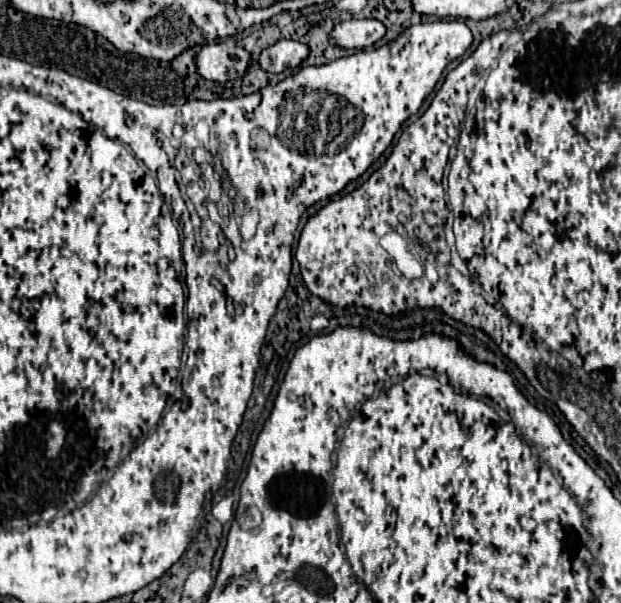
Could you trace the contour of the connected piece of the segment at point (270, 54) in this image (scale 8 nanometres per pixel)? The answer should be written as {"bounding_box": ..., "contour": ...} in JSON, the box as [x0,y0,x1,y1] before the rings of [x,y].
{"bounding_box":[259,39,311,73],"contour":[[[281,39],[261,53],[259,63],[269,73],[283,73],[287,69],[299,67],[309,57],[309,53],[311,49],[299,41]]]}

